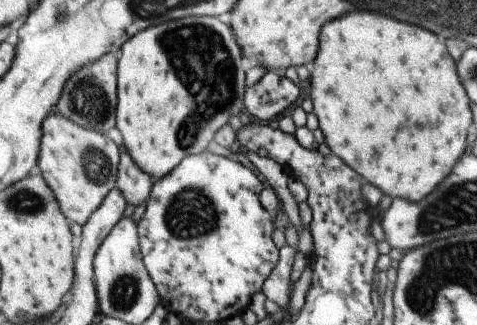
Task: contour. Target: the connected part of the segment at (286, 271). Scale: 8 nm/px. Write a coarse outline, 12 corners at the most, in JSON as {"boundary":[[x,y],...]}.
{"boundary":[[297,247],[280,248],[280,262],[264,295],[284,309],[292,297],[292,261]]}

